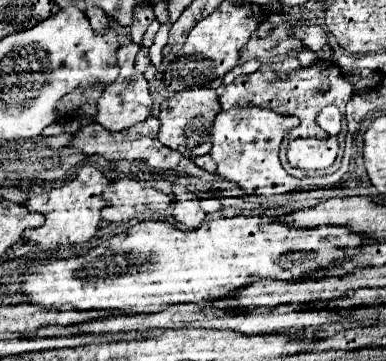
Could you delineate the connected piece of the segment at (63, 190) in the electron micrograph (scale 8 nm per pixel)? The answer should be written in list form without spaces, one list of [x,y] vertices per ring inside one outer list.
[[[84,165],[82,171],[78,173],[78,177],[72,179],[70,183],[28,199],[24,203],[28,207],[28,211],[42,213],[46,217],[46,221],[42,227],[26,229],[22,237],[26,241],[34,241],[42,249],[58,249],[62,245],[78,245],[78,243],[88,241],[90,237],[94,237],[94,233],[100,227],[98,225],[100,223],[100,209],[106,205],[104,199],[100,199],[100,193],[106,185],[108,185],[108,179],[96,167]]]

